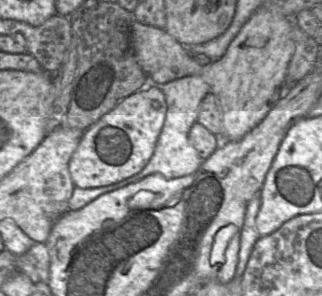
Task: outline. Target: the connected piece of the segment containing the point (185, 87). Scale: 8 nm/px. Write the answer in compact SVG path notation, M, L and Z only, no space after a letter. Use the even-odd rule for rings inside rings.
M193 75L167 82L161 86L161 91L165 96L167 112L153 155L146 166L139 173L114 184L95 188L75 187L69 200L68 211L79 210L97 197L135 183L148 175L160 174L165 178L178 178L190 175L199 169L203 160L189 142L188 134L191 126L197 122L200 103L210 92L210 87L200 76Z

